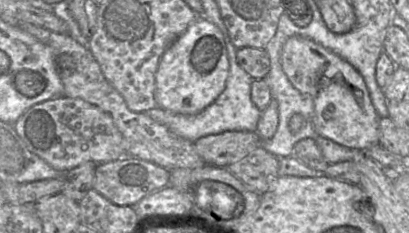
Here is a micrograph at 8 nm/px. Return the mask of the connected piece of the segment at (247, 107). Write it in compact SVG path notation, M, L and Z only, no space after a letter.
M231 40L228 41L226 48L229 63L229 75L226 80L224 91L212 104L194 115L177 114L161 109L158 106L146 111L145 114L154 121L167 127L174 134L193 143L201 137L216 135L226 131L256 132L261 110L251 100L251 84L254 79L238 65L236 61L237 51Z

